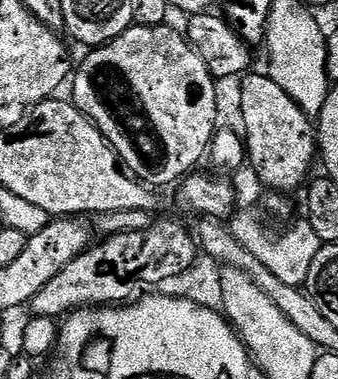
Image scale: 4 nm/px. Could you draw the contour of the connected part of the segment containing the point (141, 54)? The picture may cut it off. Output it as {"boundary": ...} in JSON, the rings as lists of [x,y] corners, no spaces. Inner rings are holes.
{"boundary":[[[170,26],[159,28],[129,28],[109,44],[94,47],[92,59],[102,69],[118,68],[133,87],[145,116],[161,139],[163,156],[169,159],[169,172],[177,181],[190,175],[201,159],[206,159],[213,143],[217,123],[218,81],[207,70],[197,49]]]}

